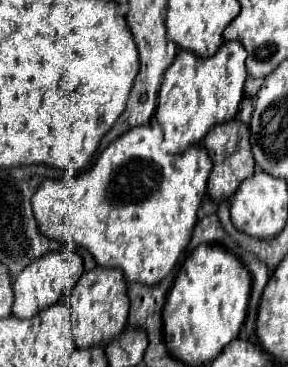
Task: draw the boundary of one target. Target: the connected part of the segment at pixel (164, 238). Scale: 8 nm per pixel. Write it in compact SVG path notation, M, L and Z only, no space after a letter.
M154 123L154 125L140 125L140 127L134 127L134 129L126 131L116 141L112 141L100 153L100 157L96 159L96 163L92 167L88 167L86 171L82 171L82 173L75 176L65 176L62 179L46 179L38 187L38 191L34 193L34 197L32 197L34 217L38 221L38 227L40 227L42 235L48 235L50 239L66 245L75 243L80 247L86 247L94 255L94 259L98 261L98 265L118 267L124 273L126 281L136 281L136 283L142 283L142 285L156 285L156 283L160 283L172 271L172 267L176 265L178 255L182 253L182 249L188 245L188 241L192 237L192 231L194 231L194 225L196 225L196 211L198 211L198 207L202 203L202 197L206 195L206 181L208 181L210 171L212 171L212 161L210 161L208 151L202 145L186 149L182 155L162 153L162 127L158 123Z

